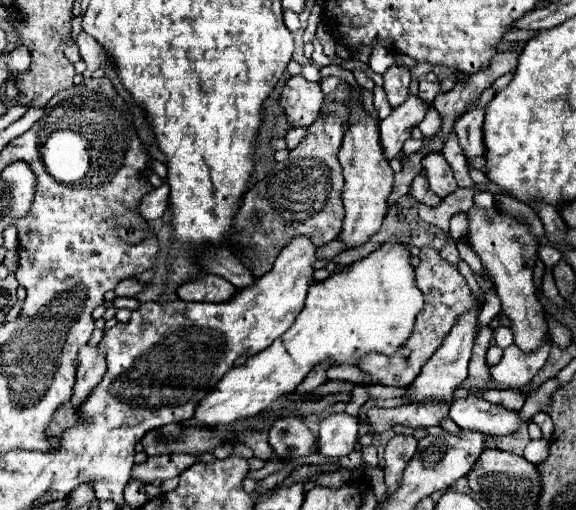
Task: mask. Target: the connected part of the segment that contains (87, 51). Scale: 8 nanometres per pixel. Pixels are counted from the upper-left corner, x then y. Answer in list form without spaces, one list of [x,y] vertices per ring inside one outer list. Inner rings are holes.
[[[80,32],[78,34],[78,38],[76,38],[76,44],[78,44],[78,48],[80,48],[80,54],[82,54],[82,58],[84,58],[84,62],[86,62],[86,71],[83,73],[84,80],[82,84],[85,83],[85,81],[89,80],[92,77],[92,73],[96,70],[96,68],[104,68],[104,66],[108,66],[110,64],[110,60],[108,60],[108,56],[104,54],[104,50],[100,48],[100,44],[92,38],[92,36],[88,36],[86,32]]]

